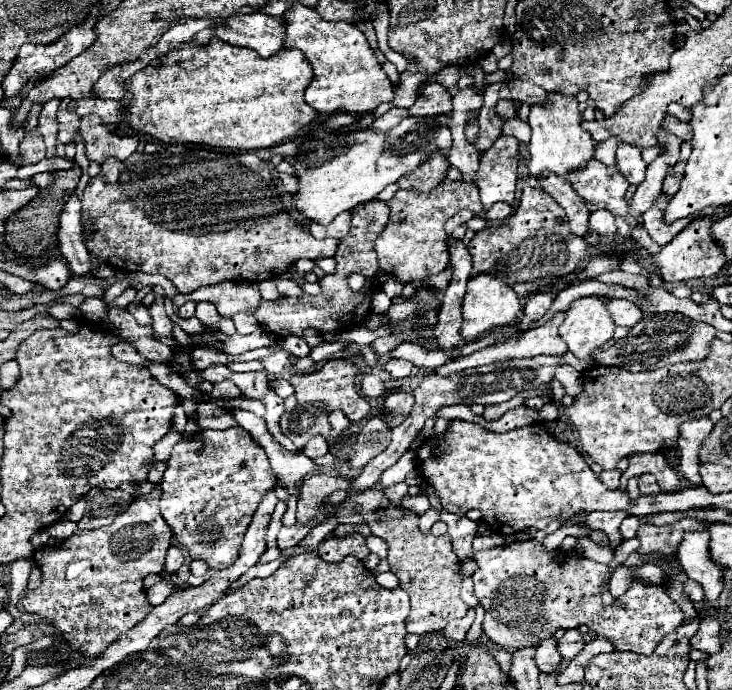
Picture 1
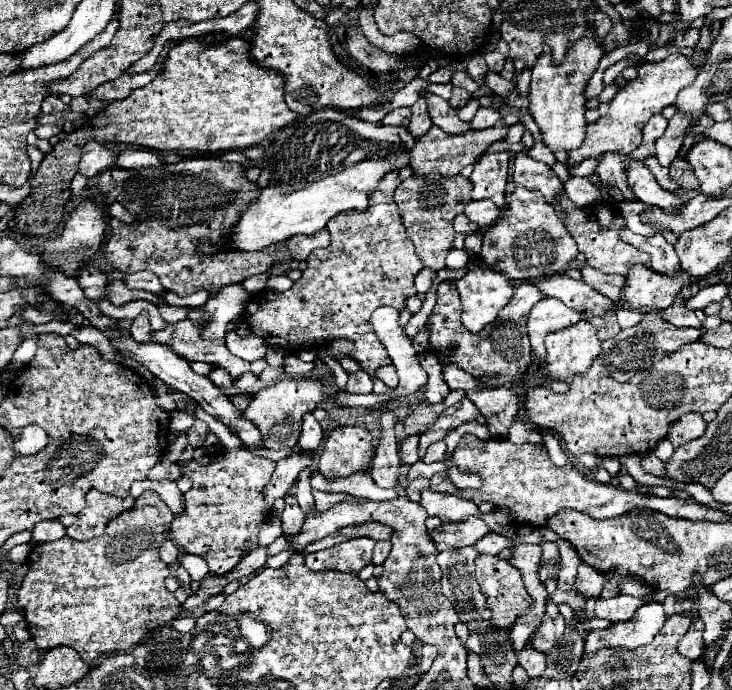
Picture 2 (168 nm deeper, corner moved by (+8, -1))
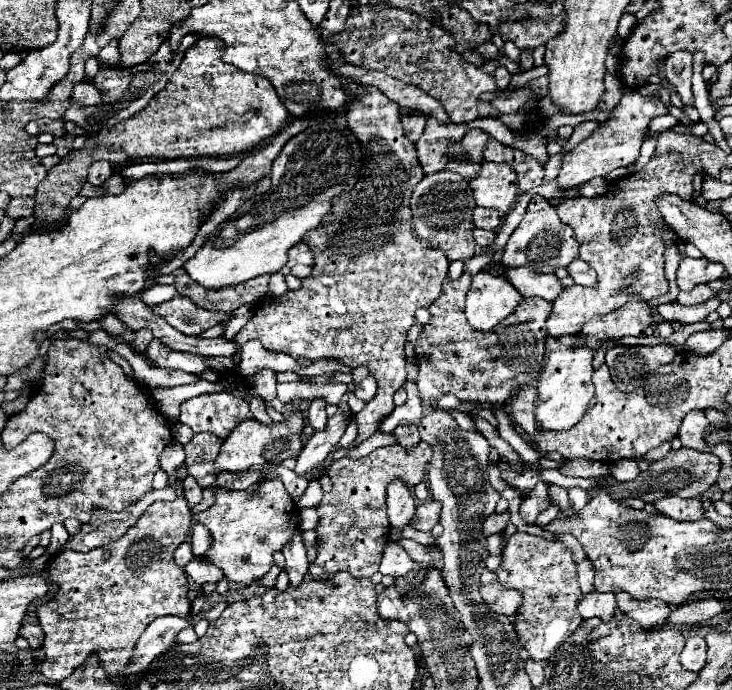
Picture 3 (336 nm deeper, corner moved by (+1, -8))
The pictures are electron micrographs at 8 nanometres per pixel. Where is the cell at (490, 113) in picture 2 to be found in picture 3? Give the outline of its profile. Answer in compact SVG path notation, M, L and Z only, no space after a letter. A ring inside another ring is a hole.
M470 129L464 139L460 141L462 147L466 149L466 153L470 155L470 161L482 161L482 149L486 147L490 135L482 129Z

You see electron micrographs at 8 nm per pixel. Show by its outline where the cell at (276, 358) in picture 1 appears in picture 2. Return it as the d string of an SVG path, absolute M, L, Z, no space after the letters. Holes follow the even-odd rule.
M207 318L201 322L193 320L183 320L175 324L167 324L167 328L153 332L151 342L157 344L167 344L173 348L173 352L189 362L205 362L211 364L213 368L225 368L235 380L249 372L249 362L233 356L225 340L203 340L201 338L201 328L207 324Z

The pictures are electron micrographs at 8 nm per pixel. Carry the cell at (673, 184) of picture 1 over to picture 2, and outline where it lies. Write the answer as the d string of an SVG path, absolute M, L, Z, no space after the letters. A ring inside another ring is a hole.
M675 159L669 166L669 175L681 186L681 190L699 190L699 180L695 178L693 168L689 168L685 159Z

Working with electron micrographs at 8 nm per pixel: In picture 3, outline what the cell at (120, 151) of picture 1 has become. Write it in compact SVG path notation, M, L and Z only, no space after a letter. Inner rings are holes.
M96 161L88 169L88 183L104 185L104 181L112 175L112 165L108 161Z

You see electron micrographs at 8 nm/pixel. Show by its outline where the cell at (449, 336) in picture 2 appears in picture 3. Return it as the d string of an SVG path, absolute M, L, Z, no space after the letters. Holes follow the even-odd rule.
M462 273L456 281L446 279L442 285L440 297L428 307L430 311L430 323L424 325L418 341L416 341L416 357L418 357L418 391L420 399L424 403L430 403L432 399L438 401L442 395L456 395L460 401L472 401L480 405L502 405L506 403L514 393L520 391L520 387L534 385L536 377L540 377L542 359L544 359L544 337L546 337L546 319L550 315L552 303L544 299L524 299L514 313L506 317L496 325L492 333L476 333L468 323L464 313L466 294L470 289L472 277L468 273Z

